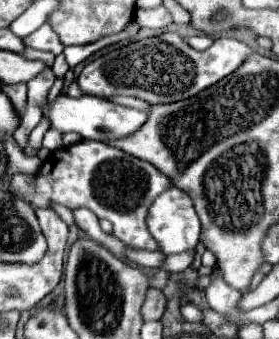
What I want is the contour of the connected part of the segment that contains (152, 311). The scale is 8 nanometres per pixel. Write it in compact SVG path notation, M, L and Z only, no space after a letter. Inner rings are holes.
M149 287L147 289L147 295L145 295L145 303L143 303L143 309L141 313L145 315L145 321L153 321L153 319L161 319L163 313L167 309L167 299L165 295L155 289L155 287Z

